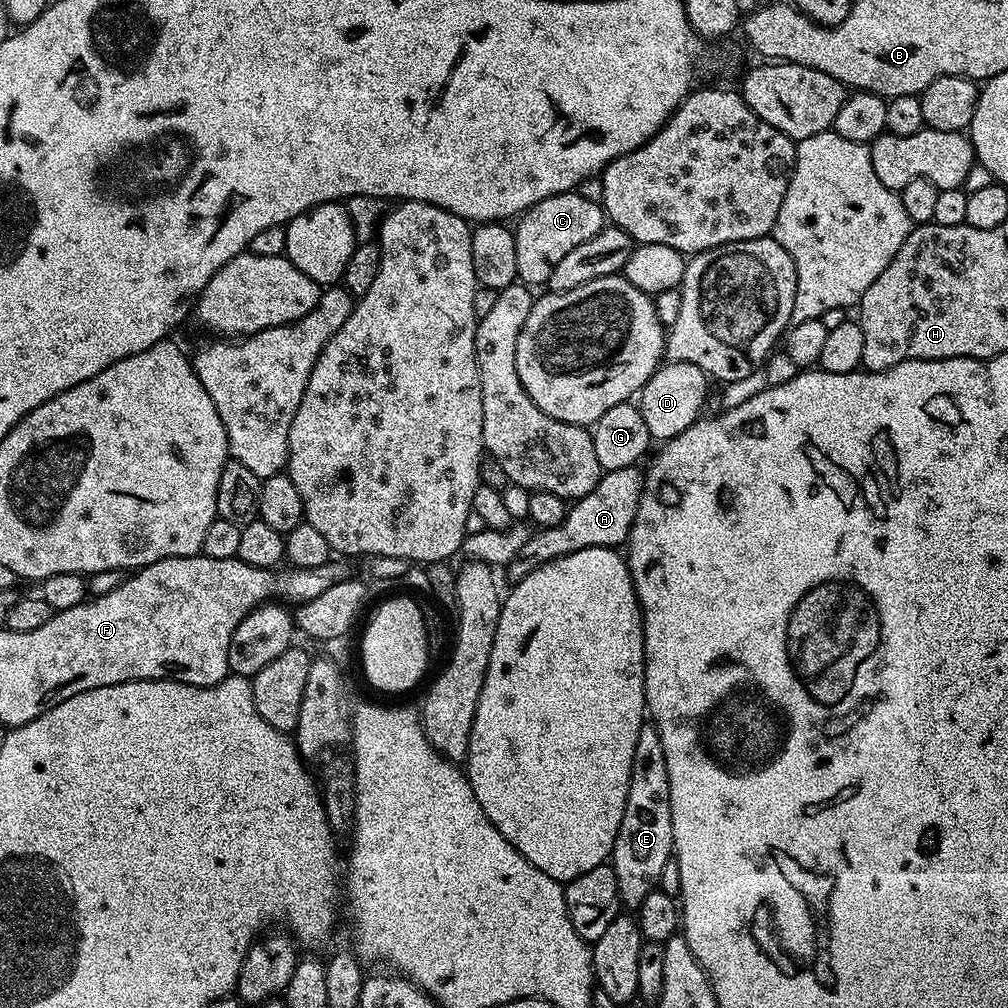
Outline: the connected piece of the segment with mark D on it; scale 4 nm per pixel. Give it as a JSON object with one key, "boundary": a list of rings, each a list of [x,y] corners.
{"boundary":[[[690,362],[661,363],[656,373],[644,383],[638,393],[638,407],[646,430],[650,430],[653,441],[672,440],[696,420],[701,419],[704,399],[708,396],[710,378],[698,366]]]}

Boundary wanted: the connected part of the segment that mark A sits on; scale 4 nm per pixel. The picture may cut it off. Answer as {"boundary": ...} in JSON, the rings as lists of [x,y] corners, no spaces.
{"boundary":[[[637,465],[603,473],[594,490],[567,509],[562,524],[529,535],[522,550],[518,550],[518,554],[506,566],[509,581],[515,582],[526,578],[526,574],[538,570],[543,564],[549,564],[578,550],[619,549],[627,541],[628,532],[632,528],[642,488],[643,471]]]}

